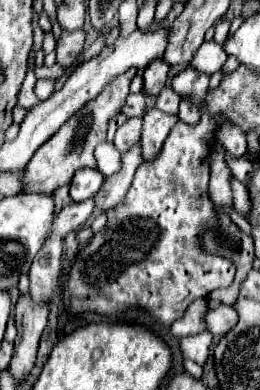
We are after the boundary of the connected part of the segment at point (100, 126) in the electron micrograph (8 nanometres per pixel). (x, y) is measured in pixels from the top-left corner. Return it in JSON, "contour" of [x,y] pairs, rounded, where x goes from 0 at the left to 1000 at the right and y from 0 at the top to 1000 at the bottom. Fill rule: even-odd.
{"contour":[[[492,177],[477,192],[462,192],[400,228],[362,259],[338,259],[308,285],[292,285],[115,408],[100,423],[100,474],[92,490],[108,495],[208,495],[238,474],[269,474],[285,444],[323,428],[369,433],[362,382],[369,372],[408,362],[415,315],[469,285],[469,269],[492,249],[492,223],[508,197],[523,192],[523,177]]]}

